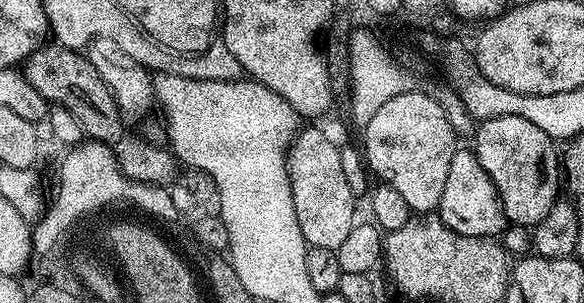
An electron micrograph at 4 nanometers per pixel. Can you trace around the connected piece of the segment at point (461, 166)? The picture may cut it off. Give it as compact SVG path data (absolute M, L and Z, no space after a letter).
M458 148L456 155L451 159L451 168L447 170L447 183L443 187L439 215L443 223L459 235L496 238L506 228L505 212L495 191L495 183L491 183L491 175L483 171L472 148Z

